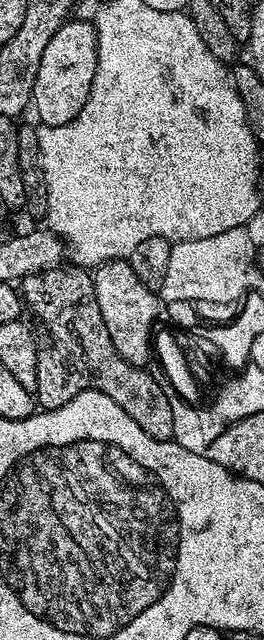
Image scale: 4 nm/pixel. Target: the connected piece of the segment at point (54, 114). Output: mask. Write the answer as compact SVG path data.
M69 20L54 32L46 52L42 52L42 64L38 64L38 76L34 80L32 106L39 121L46 126L61 126L72 122L86 104L90 88L94 84L94 72L98 68L98 40L96 27L91 21Z

